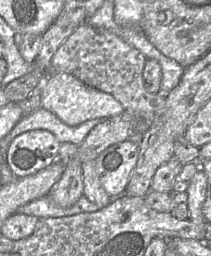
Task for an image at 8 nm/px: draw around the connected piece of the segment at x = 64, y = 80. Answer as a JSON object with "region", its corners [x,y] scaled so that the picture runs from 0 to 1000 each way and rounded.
{"region":[[[232,277],[213,301],[194,348],[194,418],[322,488],[370,488],[450,461],[507,465],[588,438],[583,414],[540,375],[408,332],[332,289]]]}

